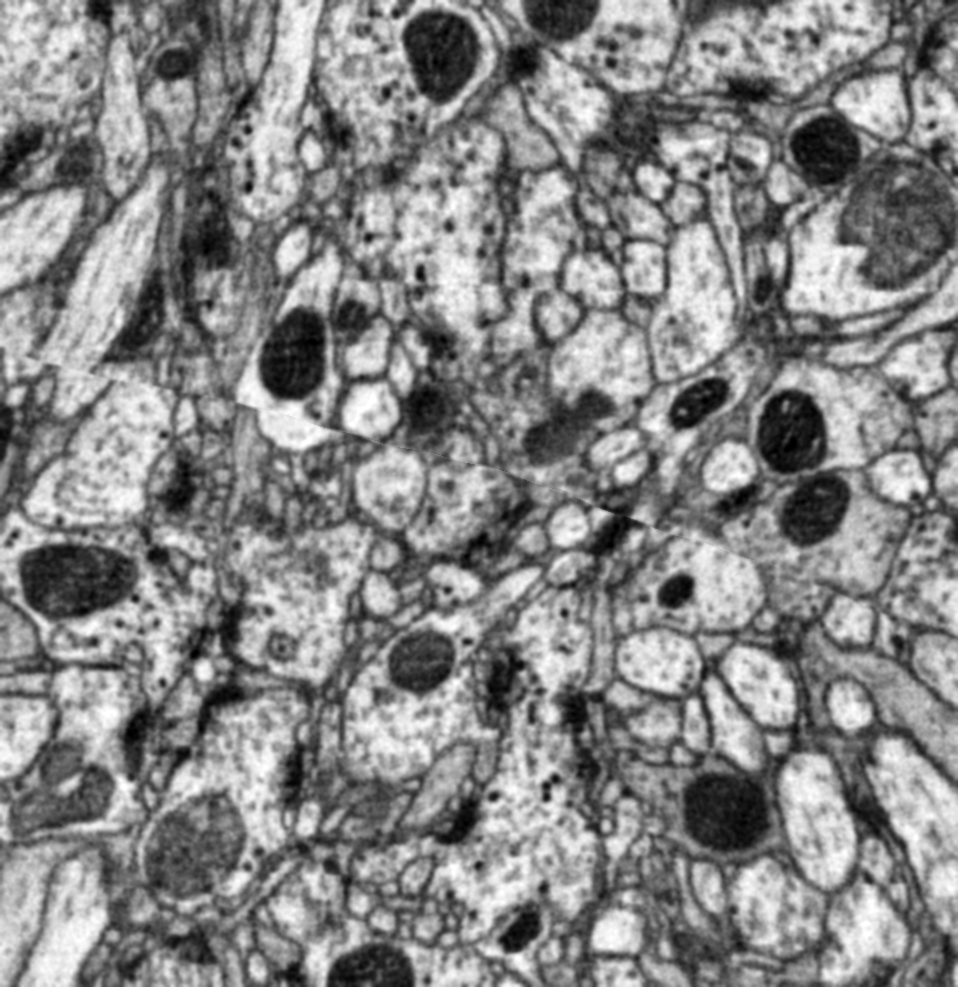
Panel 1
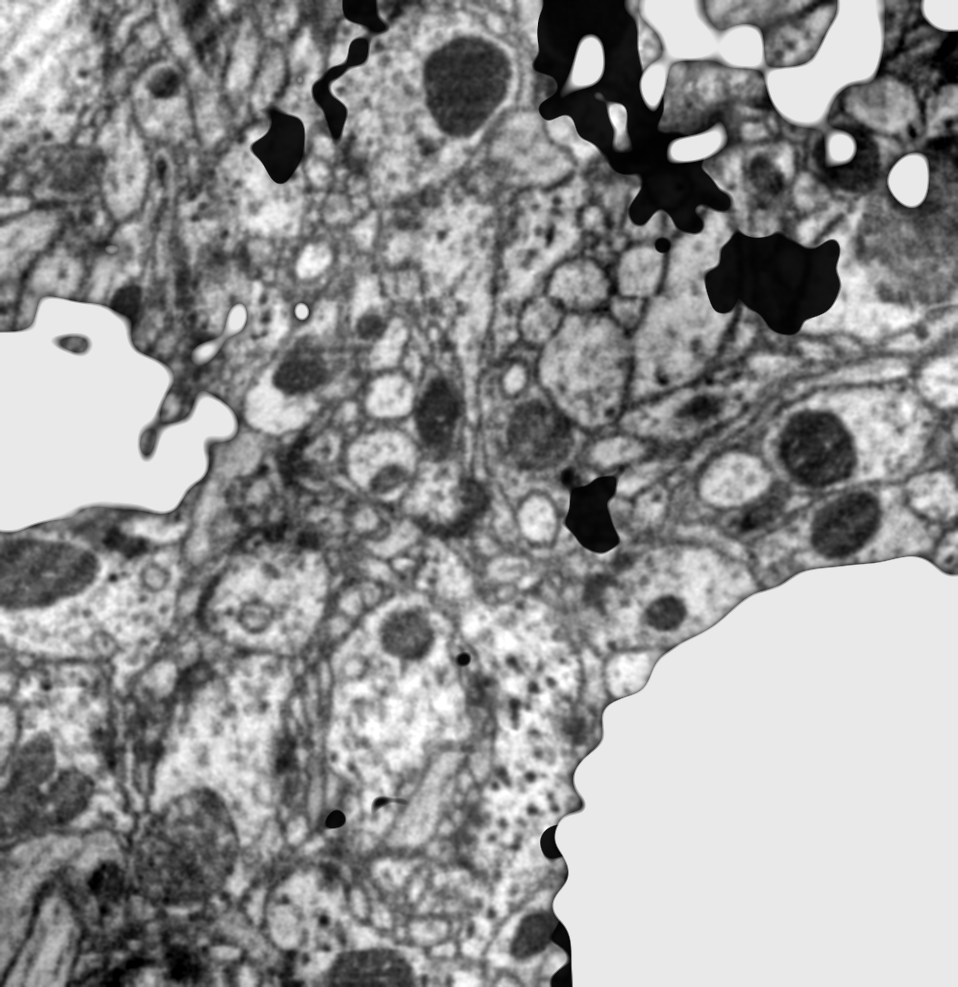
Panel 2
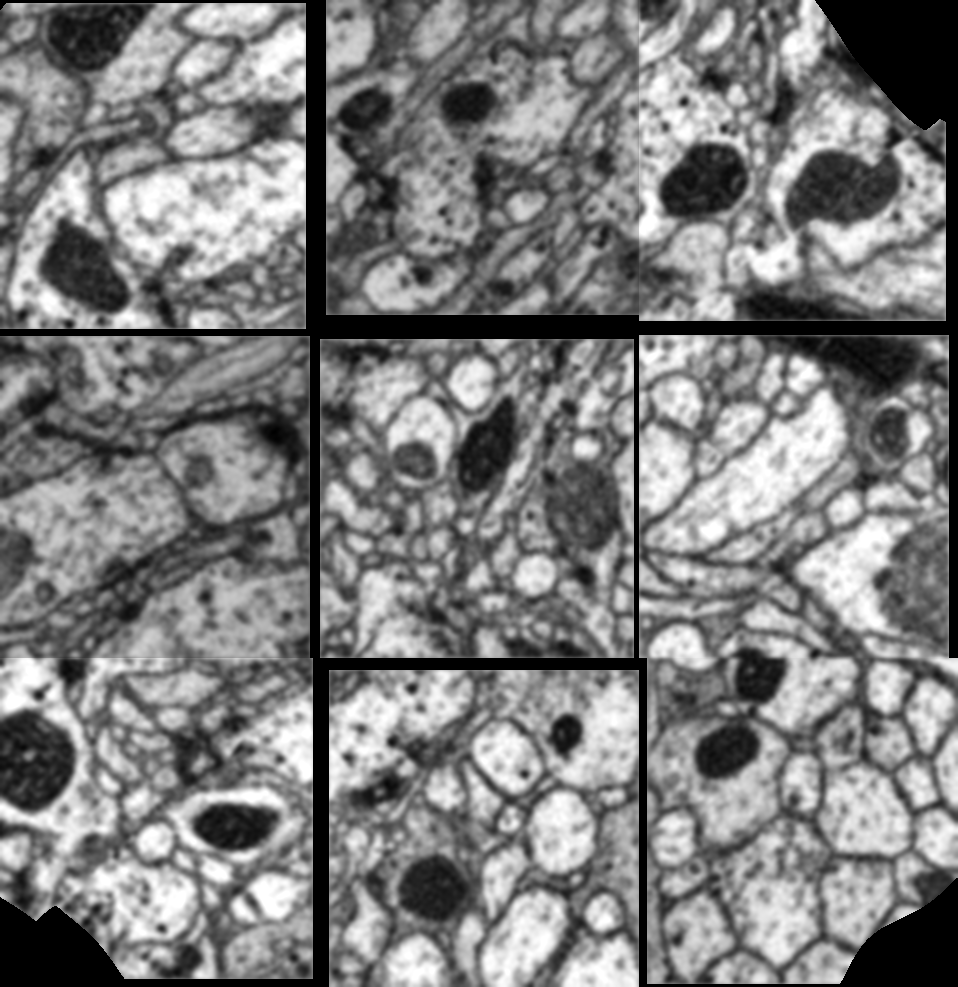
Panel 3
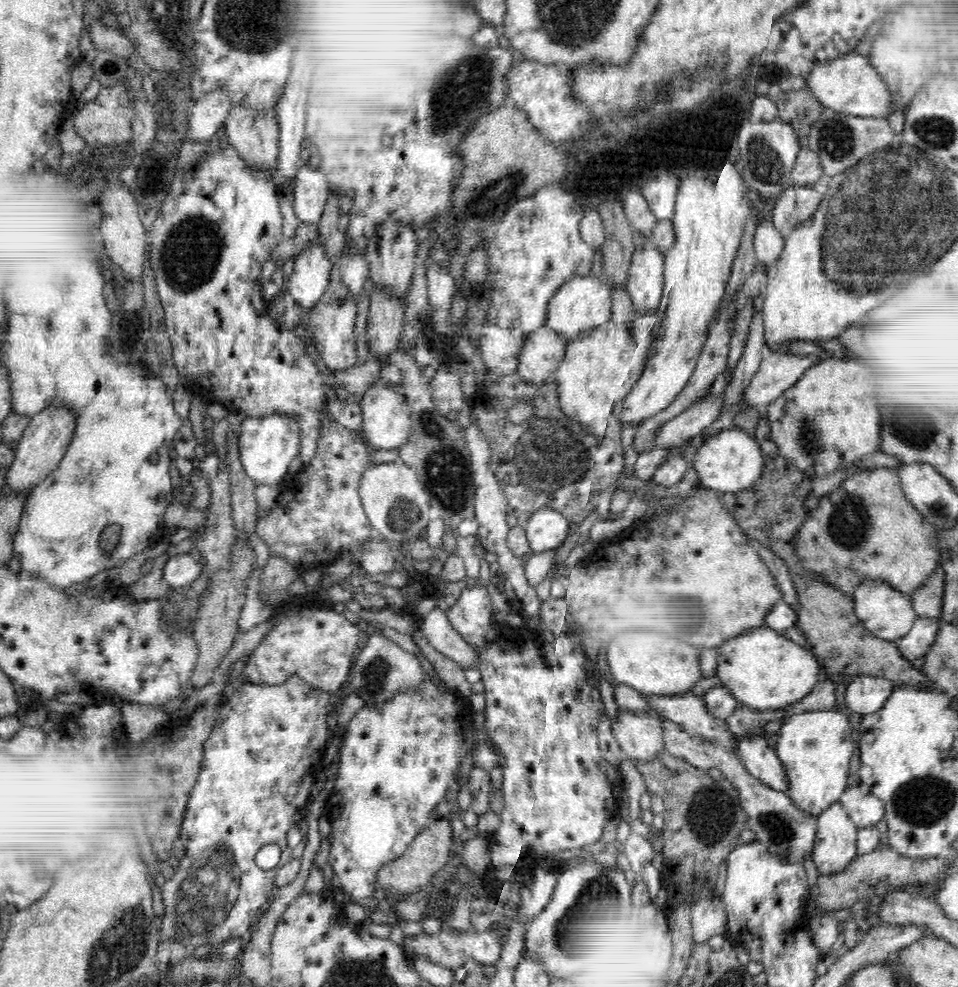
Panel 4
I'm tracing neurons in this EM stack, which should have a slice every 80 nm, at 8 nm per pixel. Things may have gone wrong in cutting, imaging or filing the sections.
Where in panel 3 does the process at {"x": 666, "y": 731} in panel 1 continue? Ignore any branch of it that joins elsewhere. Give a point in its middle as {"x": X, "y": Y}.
{"x": 445, "y": 791}

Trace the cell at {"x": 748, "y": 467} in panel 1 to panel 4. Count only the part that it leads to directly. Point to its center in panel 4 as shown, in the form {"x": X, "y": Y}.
{"x": 729, "y": 461}

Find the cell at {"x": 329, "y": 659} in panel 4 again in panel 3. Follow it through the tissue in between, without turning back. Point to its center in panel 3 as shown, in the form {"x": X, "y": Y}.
{"x": 249, "y": 463}

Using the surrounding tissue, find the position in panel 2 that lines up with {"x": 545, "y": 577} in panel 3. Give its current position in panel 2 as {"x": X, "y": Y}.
{"x": 546, "y": 511}

